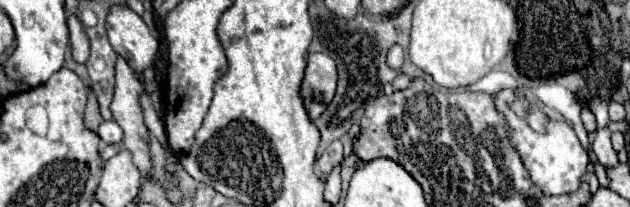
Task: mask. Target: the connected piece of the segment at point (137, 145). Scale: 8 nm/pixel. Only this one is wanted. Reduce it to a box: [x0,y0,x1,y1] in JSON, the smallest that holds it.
[110,56,152,174]

